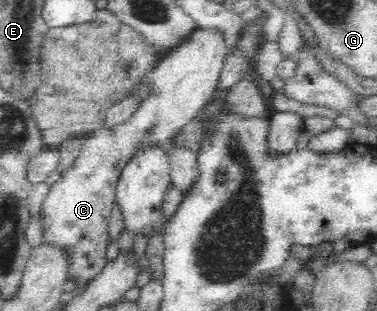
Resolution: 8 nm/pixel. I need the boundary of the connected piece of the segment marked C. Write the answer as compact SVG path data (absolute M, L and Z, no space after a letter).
M198 28L188 41L163 54L156 66L145 73L144 79L150 79L153 84L152 92L124 122L98 126L80 138L80 152L76 154L72 166L60 171L58 180L49 185L39 212L42 226L41 246L57 250L57 253L65 258L65 281L74 282L78 288L77 286L90 284L103 274L104 268L109 264L106 252L111 216L115 208L115 188L123 168L136 156L136 153L143 152L144 149L161 148L168 151L169 139L176 134L176 130L180 130L180 126L184 126L190 118L194 118L194 114L217 92L226 57L223 35L216 30Z

